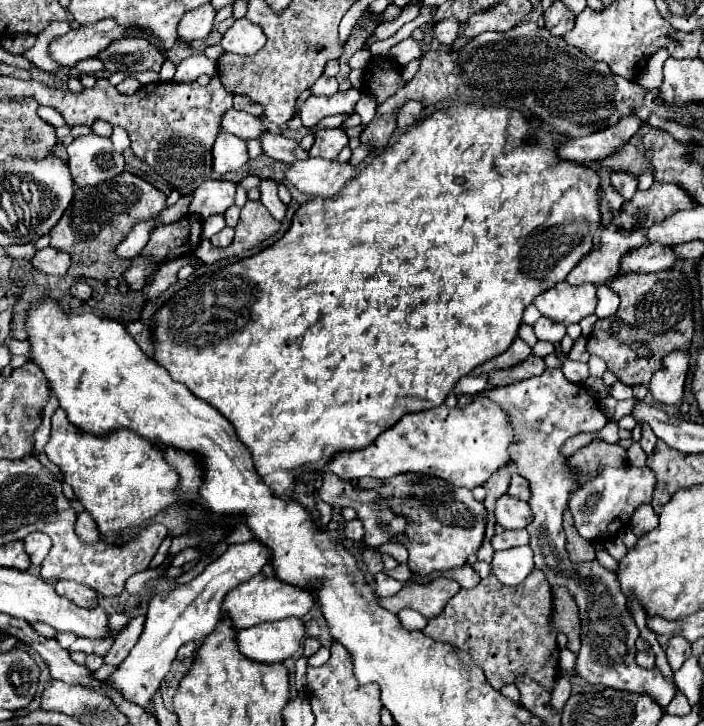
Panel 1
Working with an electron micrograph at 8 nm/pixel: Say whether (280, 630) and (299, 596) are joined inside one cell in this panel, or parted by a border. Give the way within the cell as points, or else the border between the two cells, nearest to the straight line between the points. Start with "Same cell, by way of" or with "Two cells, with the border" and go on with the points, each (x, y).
Two cells, with the border (238, 630), (254, 627), (259, 623), (275, 622), (281, 619), (286, 619), (287, 617), (301, 618)

